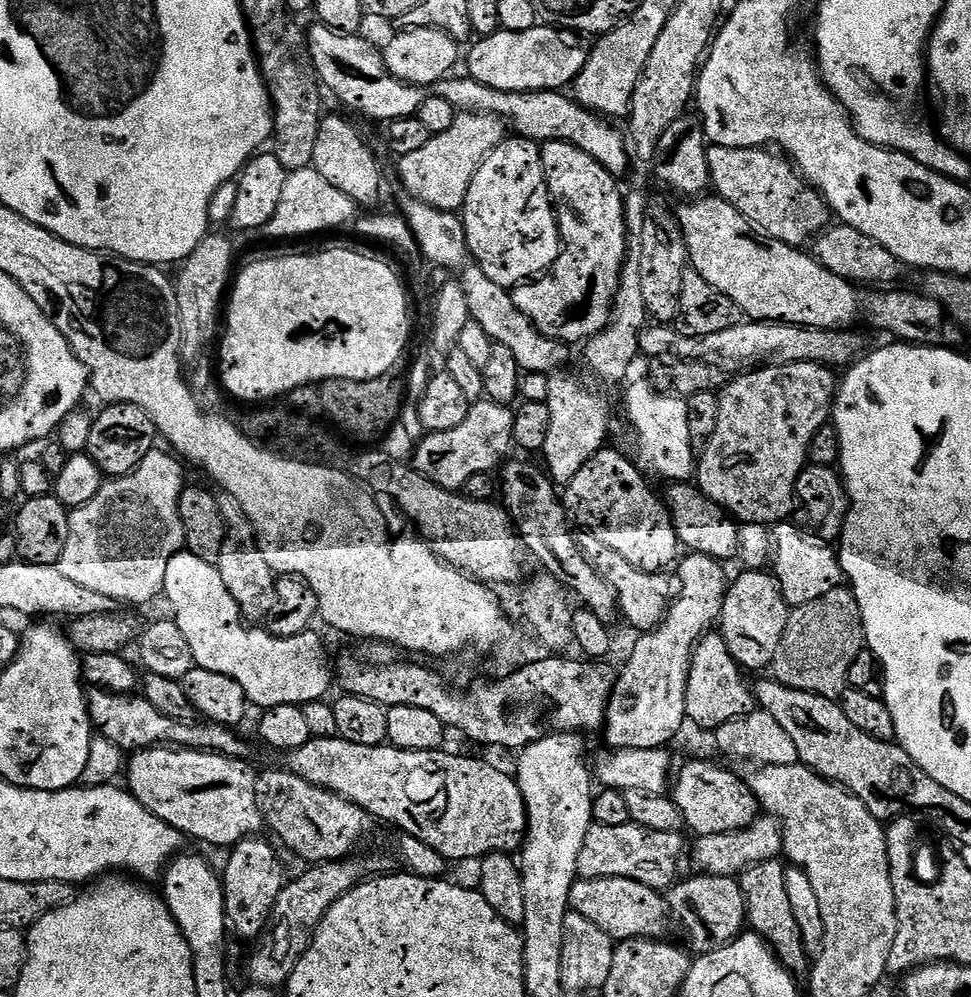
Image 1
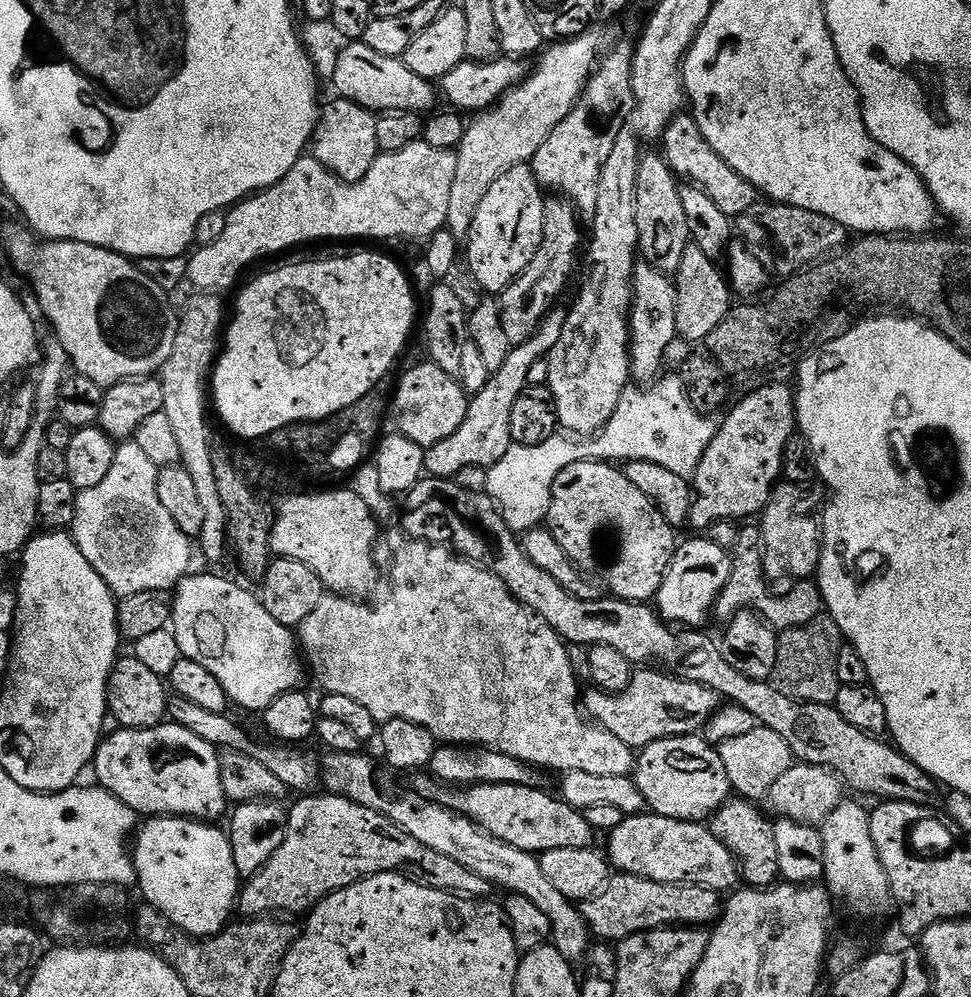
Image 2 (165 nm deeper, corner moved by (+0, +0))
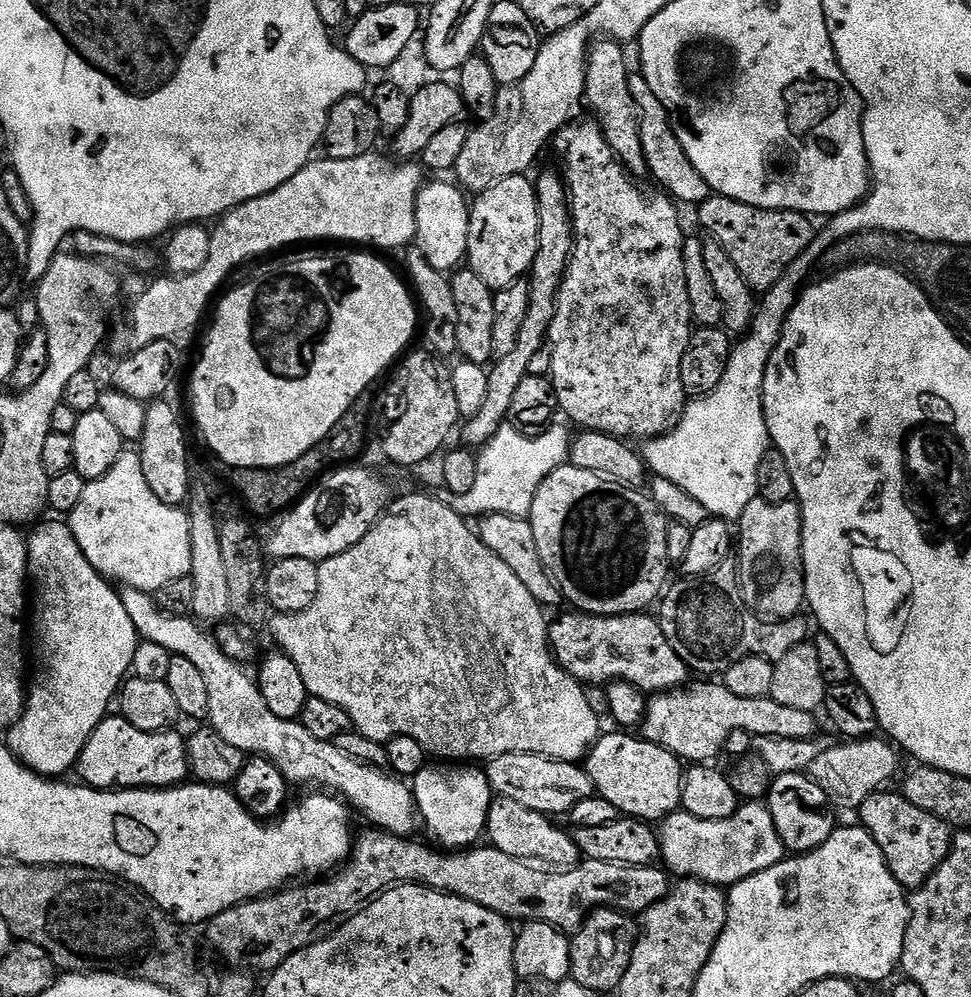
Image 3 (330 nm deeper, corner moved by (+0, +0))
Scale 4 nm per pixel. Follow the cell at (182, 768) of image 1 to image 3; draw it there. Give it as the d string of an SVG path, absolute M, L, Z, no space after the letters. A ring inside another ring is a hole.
M112 714L96 727L94 734L90 734L78 761L79 772L79 779L90 788L174 788L185 783L190 776L186 740L176 730L138 730L138 726L130 726L123 716Z

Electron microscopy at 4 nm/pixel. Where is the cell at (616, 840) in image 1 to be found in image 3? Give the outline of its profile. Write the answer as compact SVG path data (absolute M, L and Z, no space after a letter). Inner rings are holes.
M764 802L741 803L738 811L725 820L703 820L694 818L694 814L689 812L677 810L659 821L658 835L660 837L659 859L663 867L673 877L701 880L707 884L721 886L737 884L762 870L770 870L770 866L780 863L786 856L782 838L778 838L778 830L774 830L774 818L770 814L767 803Z

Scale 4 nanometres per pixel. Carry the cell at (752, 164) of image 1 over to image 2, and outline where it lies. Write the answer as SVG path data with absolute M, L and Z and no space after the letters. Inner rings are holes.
M681 114L672 119L670 126L666 126L664 131L663 144L662 155L668 167L676 173L677 177L684 179L685 176L688 179L685 181L689 185L702 189L710 198L710 202L714 202L714 206L722 210L722 214L739 218L753 211L752 207L758 199L756 187L746 182L742 174L726 166L726 162L718 158L718 154L714 154L714 150L702 138L696 125L696 119L691 114Z

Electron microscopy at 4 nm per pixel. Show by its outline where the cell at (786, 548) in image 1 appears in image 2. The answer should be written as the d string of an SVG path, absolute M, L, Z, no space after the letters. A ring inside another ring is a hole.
M759 527L740 528L738 542L733 546L730 553L732 557L732 569L729 581L717 597L714 607L714 616L721 622L727 622L741 610L755 610L763 616L773 628L783 630L785 628L797 628L814 622L825 611L824 599L820 593L819 583L815 579L795 581L785 596L768 596L769 581L764 575L762 563L762 541Z

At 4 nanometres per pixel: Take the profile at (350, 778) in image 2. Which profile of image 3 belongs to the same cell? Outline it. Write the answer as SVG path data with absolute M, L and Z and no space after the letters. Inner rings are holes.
M121 587L119 593L122 606L126 606L126 614L130 614L130 622L134 622L134 630L140 640L166 646L173 656L181 656L186 658L186 662L194 662L194 666L198 666L206 682L206 691L210 693L207 719L211 728L222 734L230 746L238 746L240 752L264 756L274 762L289 785L313 784L316 787L313 789L335 794L353 813L361 812L369 820L369 825L381 831L405 838L415 833L415 796L403 779L342 753L331 740L314 738L314 734L310 734L299 719L278 718L266 706L257 681L251 675L248 677L242 664L228 657L220 648L217 637L212 634L207 636L203 632L205 629L191 615L173 615L164 611L147 592Z

